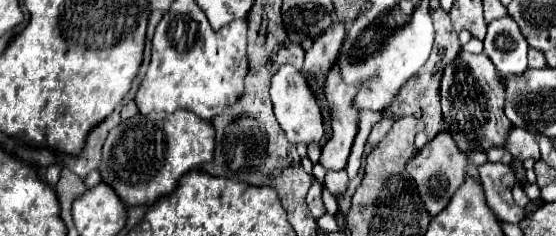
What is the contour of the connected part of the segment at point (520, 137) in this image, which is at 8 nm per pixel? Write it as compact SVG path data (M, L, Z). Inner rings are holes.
M514 127L510 137L508 137L508 145L506 149L510 151L510 155L518 161L526 161L526 159L538 159L540 151L538 151L538 143L536 137L532 133L528 133L526 129L518 129Z

